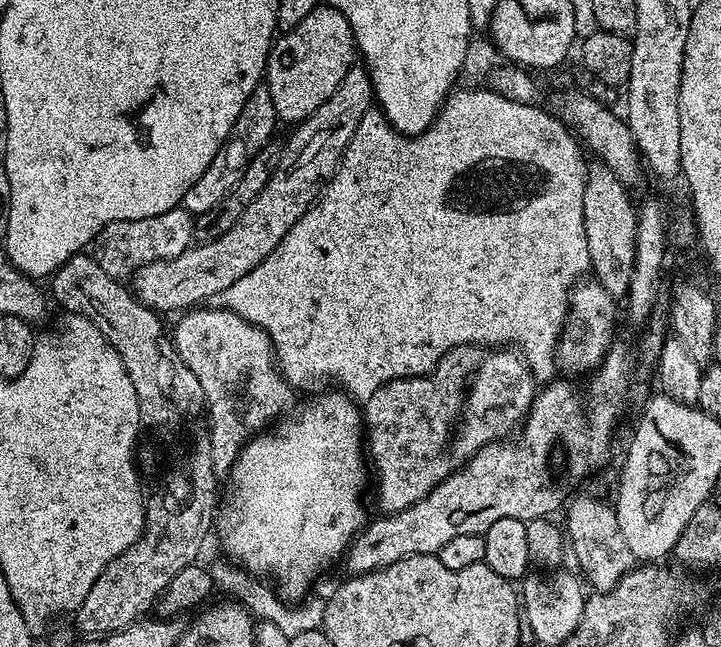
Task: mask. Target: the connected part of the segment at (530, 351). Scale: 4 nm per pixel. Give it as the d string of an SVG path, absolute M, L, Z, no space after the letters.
M487 86L468 88L465 92L456 90L445 100L436 121L426 131L418 136L403 136L388 123L383 112L369 110L364 120L358 122L355 137L350 138L340 164L331 182L320 193L319 200L298 218L298 222L294 222L286 238L282 238L280 245L262 263L254 266L250 274L242 274L242 278L218 296L219 303L246 318L246 322L257 324L272 339L277 365L289 384L299 386L307 380L332 379L336 383L333 385L339 386L357 402L368 400L374 390L391 380L427 376L447 352L467 344L485 348L515 346L527 360L528 369L537 381L551 381L558 372L556 345L560 343L560 332L568 319L568 298L592 267L582 216L589 161L584 160L586 152L581 141L563 120L551 111L532 112L529 116L528 111L529 105L515 104Z

